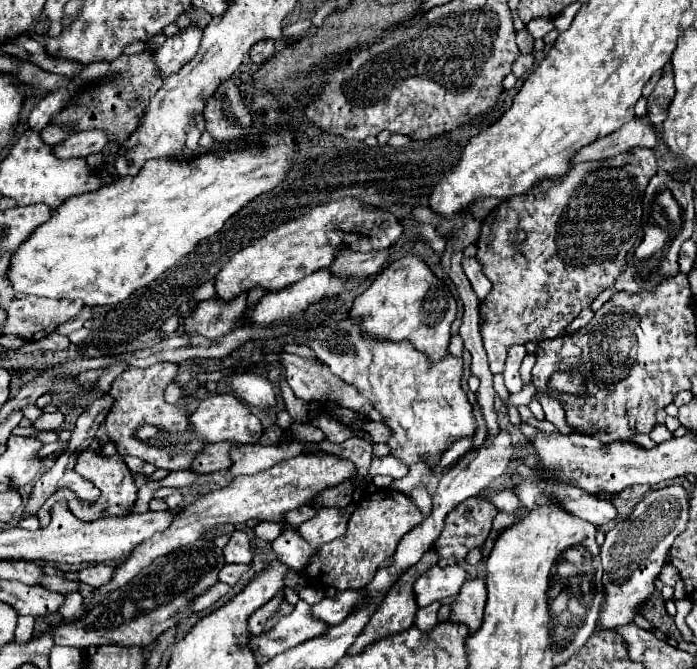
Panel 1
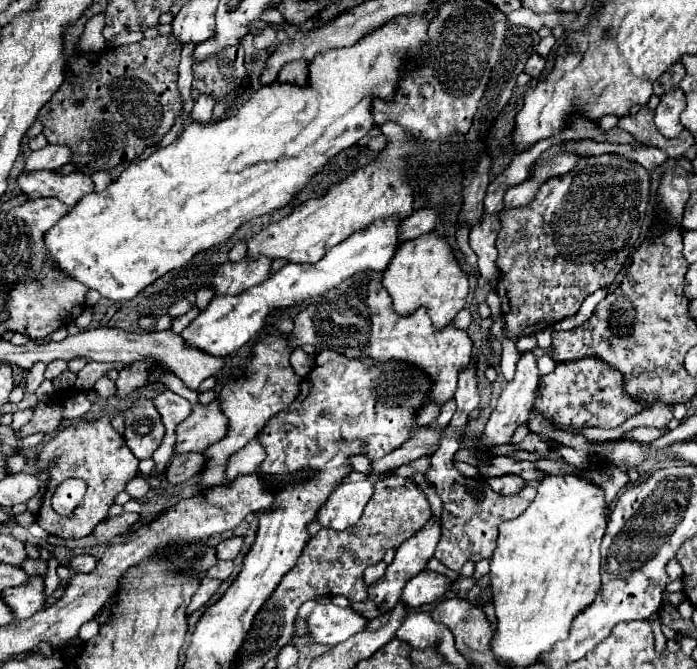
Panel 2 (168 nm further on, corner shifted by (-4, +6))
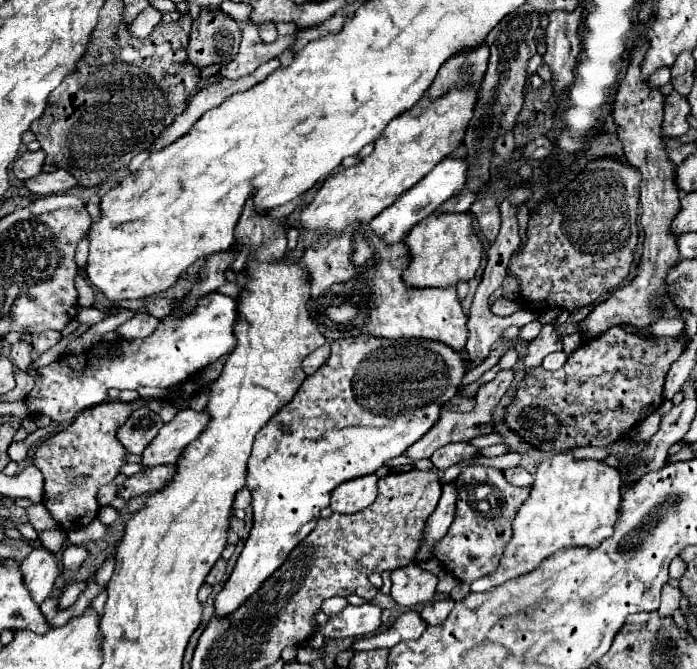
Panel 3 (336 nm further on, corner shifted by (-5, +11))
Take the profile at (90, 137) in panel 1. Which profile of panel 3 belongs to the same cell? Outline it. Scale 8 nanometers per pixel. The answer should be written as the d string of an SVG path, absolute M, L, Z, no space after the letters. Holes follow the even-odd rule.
M40 148L36 152L24 152L14 164L12 164L12 172L18 180L28 180L32 176L36 176L42 166L44 166L44 158L46 158L46 152Z

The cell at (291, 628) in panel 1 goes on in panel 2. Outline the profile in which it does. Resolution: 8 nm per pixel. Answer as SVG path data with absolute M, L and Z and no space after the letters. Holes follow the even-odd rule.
M319 603L307 623L311 641L321 645L339 645L367 627L367 619L361 613L355 613L351 607L335 607L331 603Z

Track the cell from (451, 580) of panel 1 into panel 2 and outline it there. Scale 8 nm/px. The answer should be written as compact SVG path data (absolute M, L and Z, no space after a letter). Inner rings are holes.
M425 569L407 581L407 585L403 587L403 593L401 593L401 601L411 609L431 605L447 593L449 583L451 583L451 579L447 575Z

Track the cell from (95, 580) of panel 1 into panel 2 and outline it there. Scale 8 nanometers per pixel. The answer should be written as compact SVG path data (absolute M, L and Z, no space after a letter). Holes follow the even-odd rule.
M81 553L81 555L71 557L71 569L77 573L91 573L95 569L95 565L97 565L97 559L93 555Z

